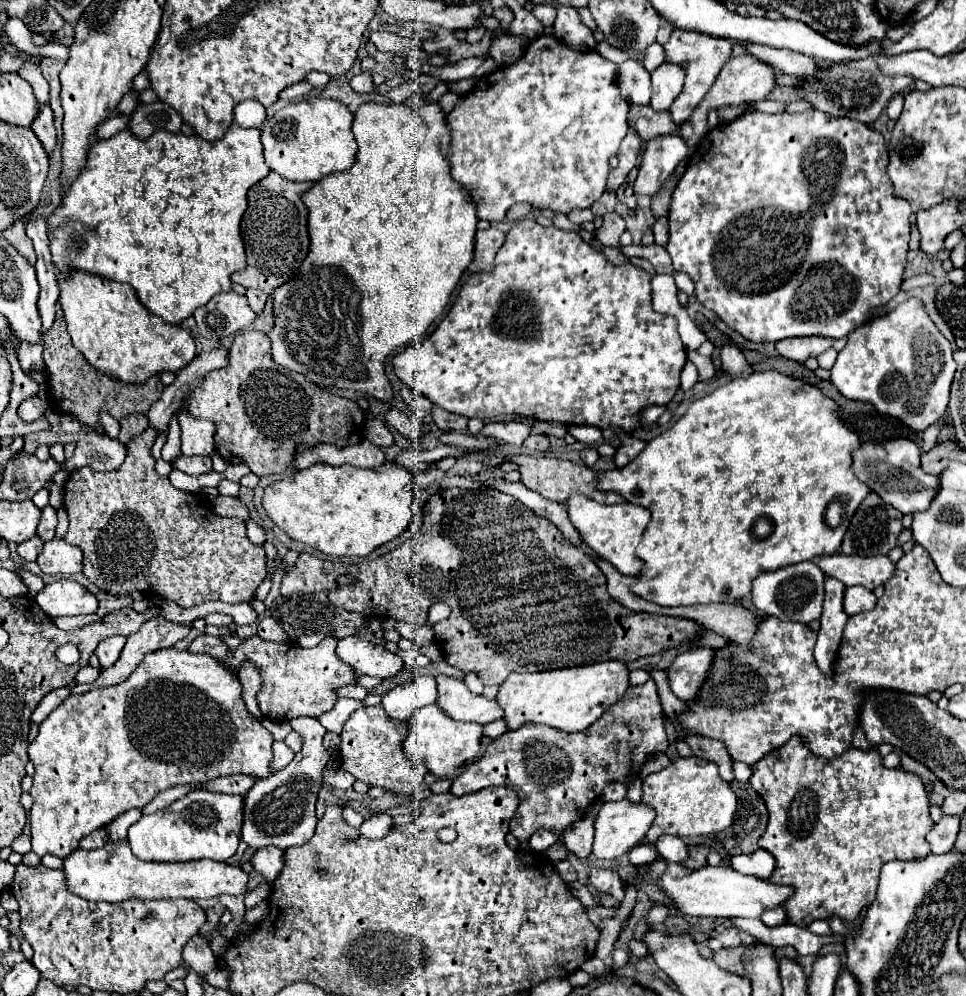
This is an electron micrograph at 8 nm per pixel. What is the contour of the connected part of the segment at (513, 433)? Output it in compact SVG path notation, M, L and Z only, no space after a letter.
M488 422L480 434L484 436L492 436L496 440L502 440L506 444L514 444L514 446L522 446L522 442L530 436L532 428L522 424L522 422Z

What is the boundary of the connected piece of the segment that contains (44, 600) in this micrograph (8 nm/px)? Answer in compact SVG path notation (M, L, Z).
M58 580L44 586L34 600L52 618L96 614L98 610L98 598L74 580Z

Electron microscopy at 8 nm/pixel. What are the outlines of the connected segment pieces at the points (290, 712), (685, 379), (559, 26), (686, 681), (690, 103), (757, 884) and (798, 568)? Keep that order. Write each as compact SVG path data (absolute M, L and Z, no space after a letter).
M258 634L248 636L236 650L232 650L214 636L198 636L190 644L190 652L202 652L210 654L218 660L224 660L230 664L230 668L238 668L242 660L252 660L256 668L260 668L262 674L262 690L258 692L258 706L264 716L272 720L292 720L298 716L310 716L310 718L320 718L324 712L332 710L334 706L334 690L338 686L346 684L356 684L356 674L348 670L348 666L340 664L336 660L334 648L336 648L336 638L328 636L324 638L316 648L302 648L294 642L266 642Z
M688 360L686 362L686 366L684 366L684 370L682 370L682 390L684 392L688 392L688 390L692 390L692 386L698 382L698 370L694 368L694 364Z
M563 5L556 6L556 10L558 10L558 18L556 18L554 36L564 40L564 44L576 48L578 52L592 50L596 40L592 36L592 30L582 24L577 10Z
M690 648L680 652L666 670L672 692L684 702L696 700L704 678L708 678L708 672L712 670L714 658L716 648Z
M674 30L672 36L670 36L670 42L664 46L664 50L666 50L666 62L680 64L688 72L686 74L686 84L684 84L682 92L678 94L678 98L672 102L672 108L670 108L672 120L676 124L682 124L682 122L688 120L692 110L698 106L698 102L704 98L708 88L716 80L716 74L720 72L724 62L730 58L732 42L730 40L718 40L718 38L712 38L712 36L704 36L704 34L698 34L698 32Z
M666 862L666 870L660 878L660 890L668 894L672 904L688 916L710 916L710 918L760 918L762 912L774 910L786 904L792 896L792 886L778 886L770 880L758 880L756 876L744 876L730 864L704 866L700 870L688 870L680 864Z
M800 562L788 568L778 568L772 572L764 572L754 580L752 586L752 602L766 616L776 616L786 622L802 622L810 624L818 620L822 614L824 600L824 572L814 562Z

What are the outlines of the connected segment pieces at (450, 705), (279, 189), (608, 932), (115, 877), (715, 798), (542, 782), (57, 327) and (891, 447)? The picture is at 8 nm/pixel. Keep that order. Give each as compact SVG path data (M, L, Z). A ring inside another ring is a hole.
M440 674L438 680L438 704L454 720L470 720L488 724L504 718L504 710L496 700L488 700L482 694L472 694L464 680Z
M270 172L258 184L248 190L248 210L242 218L242 238L246 244L248 266L244 272L232 276L244 288L258 288L272 294L274 288L290 282L310 250L308 238L308 208L300 194L306 192L312 182L292 182L284 176Z
M634 886L626 888L626 896L624 896L624 902L620 904L618 912L616 910L608 910L604 906L588 908L590 920L602 930L602 936L600 936L600 942L598 942L598 948L596 948L596 958L604 960L614 950L614 944L618 940L618 932L620 932L622 924L628 920L632 908L634 908L636 892L638 890L634 890Z
M128 840L108 842L98 850L78 848L64 858L64 874L68 892L98 902L124 902L124 900L156 900L156 898L214 898L222 894L244 894L248 874L226 862L194 860L194 862L144 862L130 850Z
M678 756L664 770L646 776L642 802L656 810L656 820L646 834L648 842L656 842L662 834L714 836L732 824L734 812L738 808L736 792L732 790L730 782L720 778L716 764L696 756Z
M650 678L640 686L628 686L626 694L616 704L612 704L612 708L604 712L604 716L596 720L596 724L592 724L584 732L564 732L550 726L542 726L542 724L526 724L518 730L506 732L504 736L500 736L498 740L492 740L486 746L486 754L480 760L468 764L456 776L450 792L454 796L464 796L470 792L478 792L480 788L486 788L486 786L516 788L520 806L514 814L514 820L510 822L510 832L518 838L518 842L524 844L528 836L544 828L544 830L552 830L558 836L558 844L564 846L562 834L582 818L582 812L602 794L602 788L608 782L620 780L628 784L638 776L646 758L654 752L664 752L666 746L668 746L668 740L666 740L666 728L664 728L664 710L658 698L656 682Z
M56 306L56 320L52 328L44 334L44 364L46 364L46 370L50 372L48 392L50 392L50 398L58 404L56 410L64 414L72 414L82 424L94 426L100 432L104 432L102 426L98 424L100 410L108 410L116 420L120 420L122 416L128 416L128 414L146 414L148 408L162 396L164 384L158 374L150 376L142 384L126 384L126 382L114 380L106 376L104 372L96 370L68 340L70 336L66 332L62 310L60 306Z
M906 438L890 440L886 444L862 444L860 450L854 452L854 472L864 484L870 486L870 490L874 490L882 500L888 500L888 504L892 504L902 514L916 514L916 512L928 510L928 506L936 498L936 492L940 490L940 476L930 476L930 474L922 472L918 446Z

